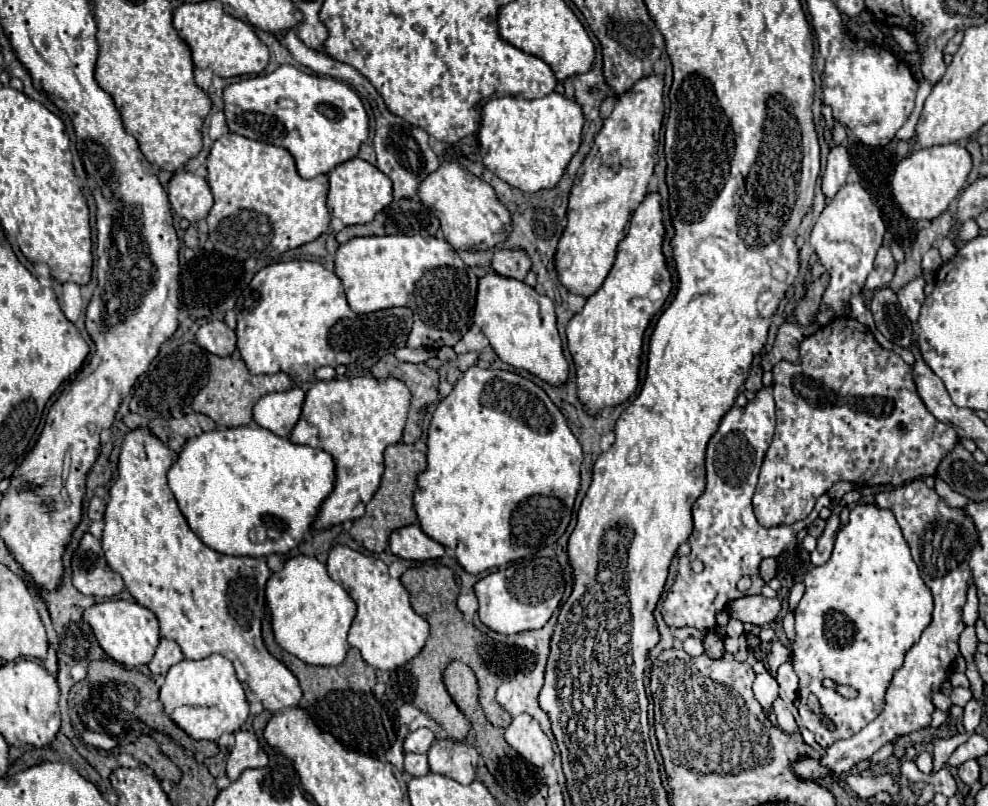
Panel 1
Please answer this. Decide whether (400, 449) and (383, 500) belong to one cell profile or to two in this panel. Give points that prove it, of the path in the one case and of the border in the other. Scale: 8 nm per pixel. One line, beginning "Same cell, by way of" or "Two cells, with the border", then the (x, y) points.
Same cell, by way of (396, 474)

